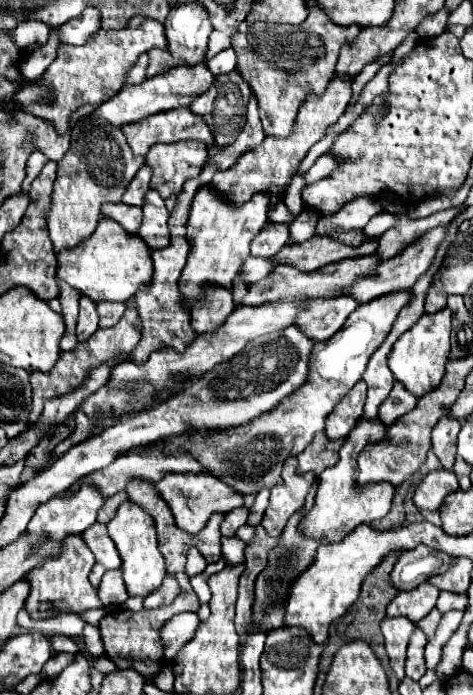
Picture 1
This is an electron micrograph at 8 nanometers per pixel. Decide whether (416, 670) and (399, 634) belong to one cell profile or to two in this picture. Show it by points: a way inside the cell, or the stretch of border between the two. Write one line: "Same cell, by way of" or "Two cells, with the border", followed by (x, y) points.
Two cells, with the border (406, 676), (404, 672), (406, 650), (411, 635), (413, 634), (413, 631), (416, 628)

